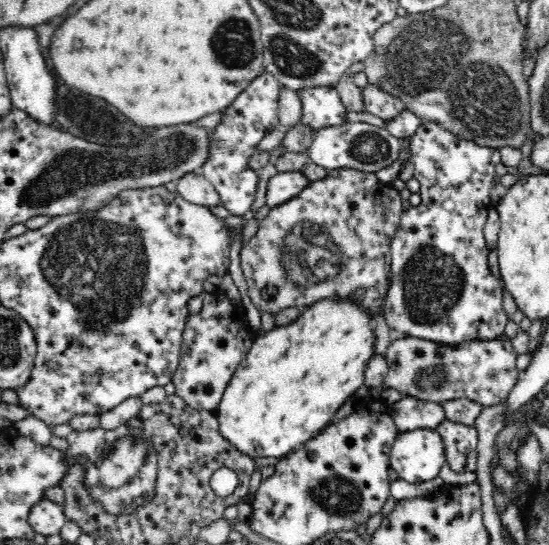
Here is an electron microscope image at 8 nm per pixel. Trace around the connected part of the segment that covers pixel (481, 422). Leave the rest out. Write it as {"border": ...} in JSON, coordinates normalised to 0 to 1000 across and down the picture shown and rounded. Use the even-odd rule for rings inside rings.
{"border":[[[918,739],[902,741],[891,747],[882,747],[878,756],[867,763],[863,783],[871,791],[869,811],[869,851],[865,868],[869,870],[869,886],[883,914],[896,912],[896,881],[893,842],[903,811],[903,796],[920,782],[914,776],[914,767],[922,760]]]}

